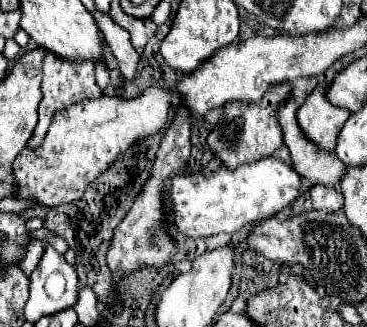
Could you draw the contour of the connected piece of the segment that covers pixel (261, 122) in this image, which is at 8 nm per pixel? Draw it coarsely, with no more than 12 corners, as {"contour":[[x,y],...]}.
{"contour":[[279,83],[259,103],[225,103],[207,137],[233,171],[283,147]]}

